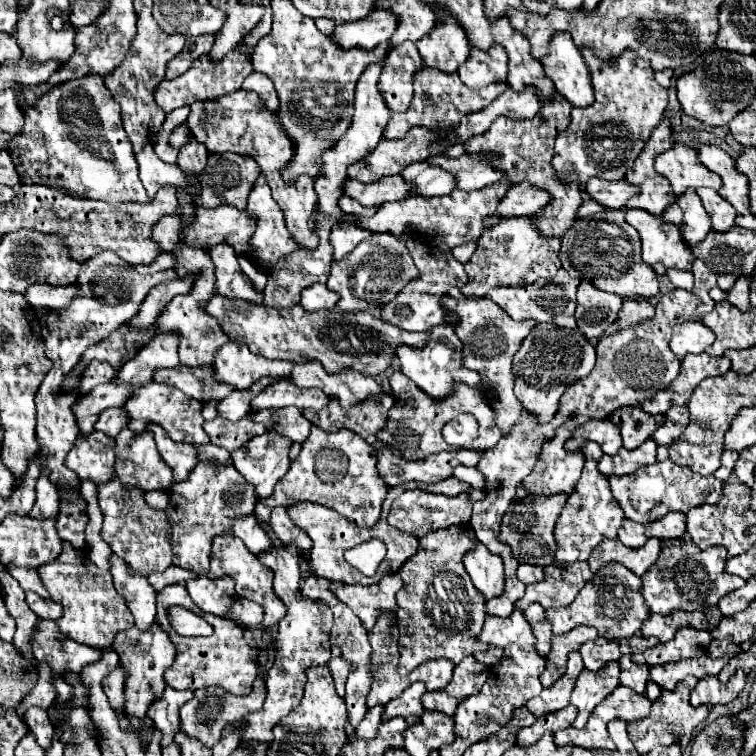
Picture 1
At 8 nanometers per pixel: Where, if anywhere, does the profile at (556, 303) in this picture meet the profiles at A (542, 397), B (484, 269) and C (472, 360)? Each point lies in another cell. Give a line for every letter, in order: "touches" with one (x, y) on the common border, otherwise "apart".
A: touches (556, 325)
B: touches (522, 285)
C: touches (507, 313)

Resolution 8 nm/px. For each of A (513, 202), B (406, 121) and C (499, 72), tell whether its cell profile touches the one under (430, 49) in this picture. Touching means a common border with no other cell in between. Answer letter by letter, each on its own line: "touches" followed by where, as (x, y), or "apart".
A: apart
B: touches (439, 69)
C: touches (465, 59)

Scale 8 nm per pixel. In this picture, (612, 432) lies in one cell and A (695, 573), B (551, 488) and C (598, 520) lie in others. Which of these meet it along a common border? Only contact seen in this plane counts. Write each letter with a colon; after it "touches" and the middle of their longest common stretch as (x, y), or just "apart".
A: apart
B: touches (568, 441)
C: touches (595, 442)

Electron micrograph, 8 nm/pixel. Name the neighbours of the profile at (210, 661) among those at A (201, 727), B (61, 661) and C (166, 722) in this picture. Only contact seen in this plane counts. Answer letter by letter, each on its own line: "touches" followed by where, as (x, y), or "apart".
A: touches (228, 690)
B: apart
C: touches (179, 689)

